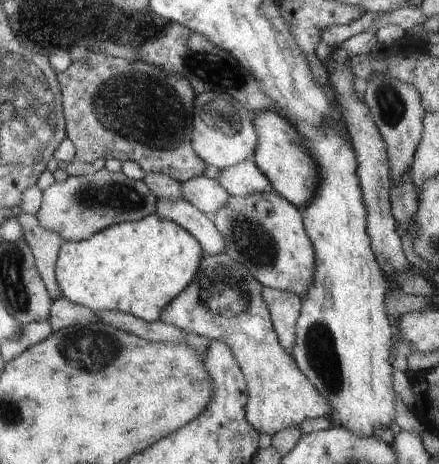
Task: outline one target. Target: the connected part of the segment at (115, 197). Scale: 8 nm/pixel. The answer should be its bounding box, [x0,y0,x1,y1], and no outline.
[35,167,158,242]

